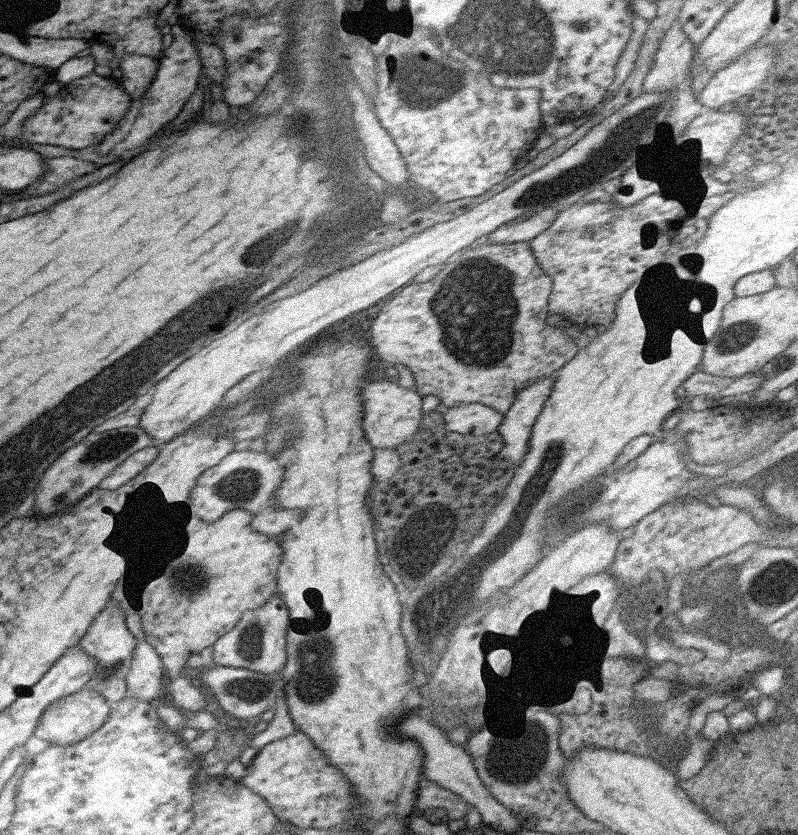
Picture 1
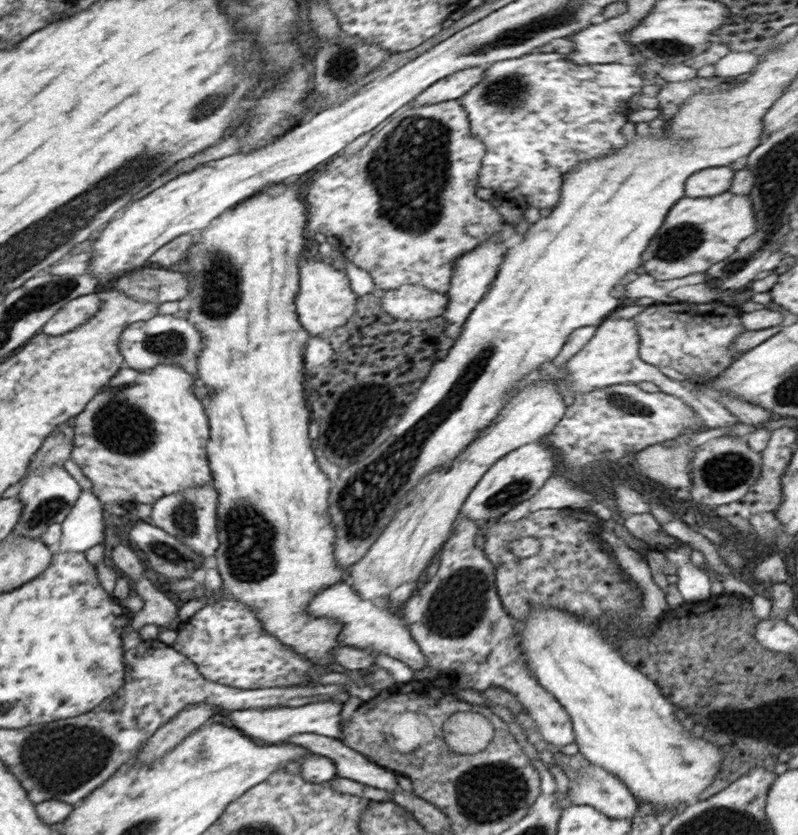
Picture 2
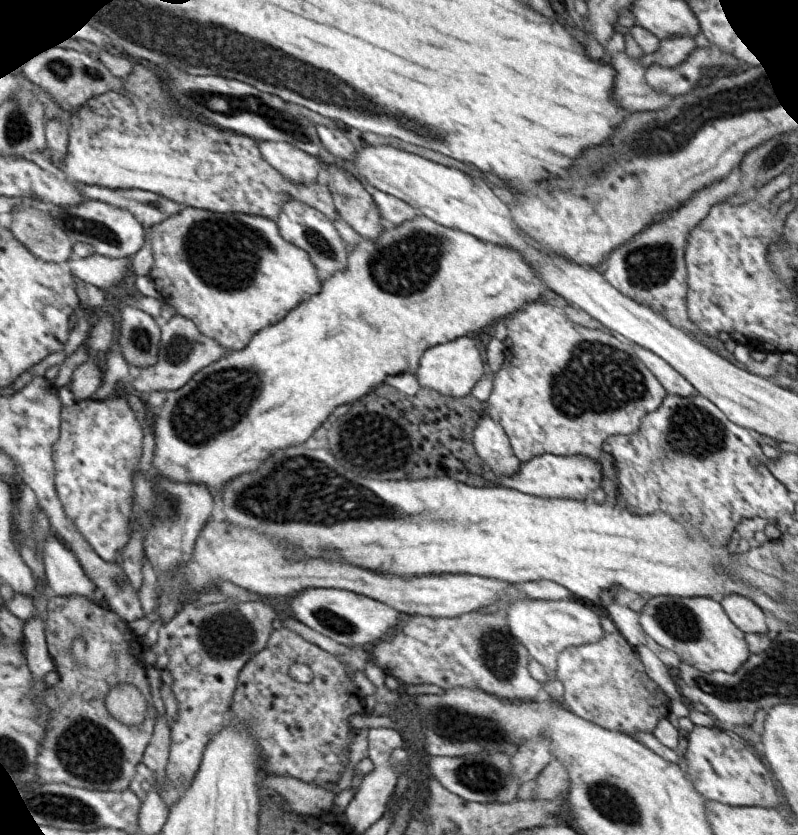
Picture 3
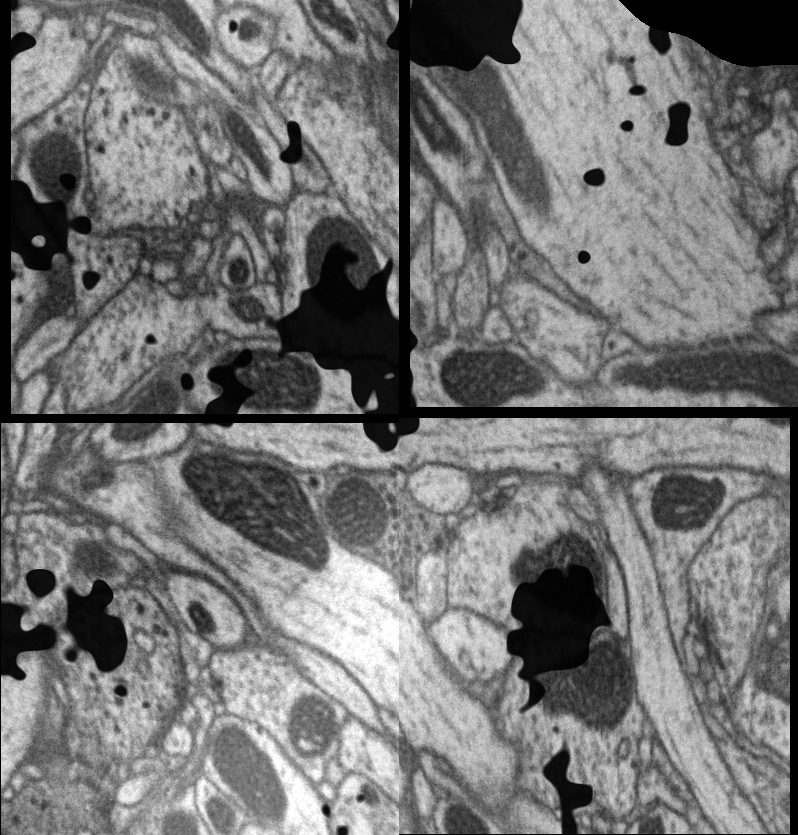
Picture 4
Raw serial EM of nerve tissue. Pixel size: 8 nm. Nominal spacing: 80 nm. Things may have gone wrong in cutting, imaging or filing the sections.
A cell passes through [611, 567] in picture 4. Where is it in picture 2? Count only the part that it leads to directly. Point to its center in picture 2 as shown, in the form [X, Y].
[455, 87]

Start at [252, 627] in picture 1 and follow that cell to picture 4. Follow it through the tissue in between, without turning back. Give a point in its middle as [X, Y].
[133, 330]

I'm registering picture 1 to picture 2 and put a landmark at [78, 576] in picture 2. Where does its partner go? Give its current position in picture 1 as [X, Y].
[145, 728]

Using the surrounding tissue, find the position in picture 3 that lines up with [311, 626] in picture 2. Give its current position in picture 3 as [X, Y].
[154, 508]

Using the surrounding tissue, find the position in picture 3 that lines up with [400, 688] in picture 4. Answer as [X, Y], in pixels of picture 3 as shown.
[541, 556]

